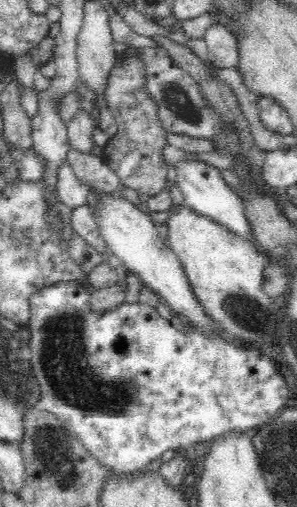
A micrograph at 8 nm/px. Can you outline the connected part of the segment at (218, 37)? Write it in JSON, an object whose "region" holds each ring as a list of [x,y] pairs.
{"region":[[[212,25],[203,37],[207,45],[207,59],[217,69],[237,67],[239,60],[237,39],[224,25]]]}

